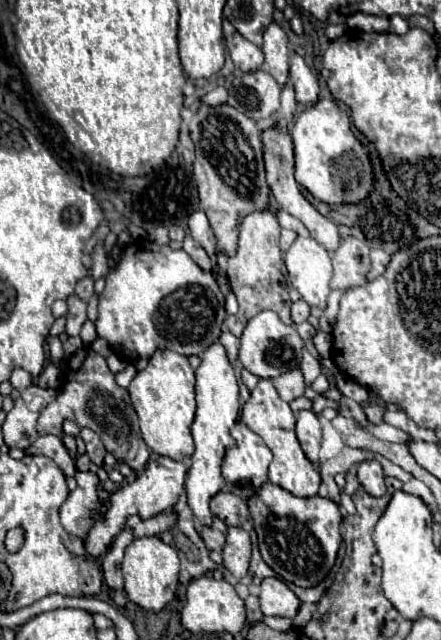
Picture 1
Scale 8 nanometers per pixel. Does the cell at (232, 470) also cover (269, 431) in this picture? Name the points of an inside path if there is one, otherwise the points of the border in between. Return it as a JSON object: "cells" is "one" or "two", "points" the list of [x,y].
{"cells":"two","points":[[240,419],[243,424],[246,424],[255,434],[262,438],[262,441],[265,442],[273,453],[273,459],[268,469],[269,481]]}

